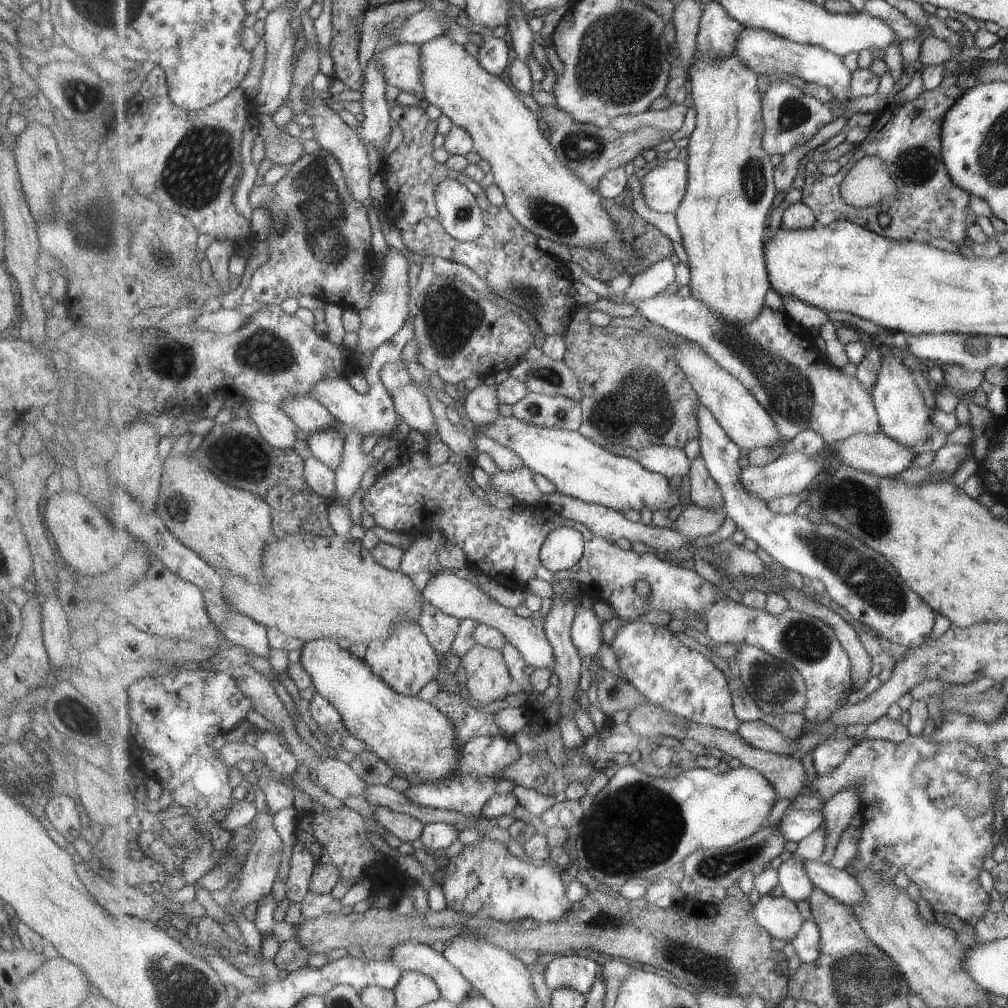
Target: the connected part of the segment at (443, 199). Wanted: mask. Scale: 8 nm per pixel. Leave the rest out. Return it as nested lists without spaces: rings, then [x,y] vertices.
[[[443,180],[435,190],[439,218],[453,238],[475,242],[487,230],[486,219],[476,195],[457,180]]]

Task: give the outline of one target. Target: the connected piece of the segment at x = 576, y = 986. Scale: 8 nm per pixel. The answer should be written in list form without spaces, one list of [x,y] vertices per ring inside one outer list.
[[[557,955],[546,970],[545,982],[552,990],[571,988],[587,995],[591,992],[600,970],[601,961],[595,955]]]

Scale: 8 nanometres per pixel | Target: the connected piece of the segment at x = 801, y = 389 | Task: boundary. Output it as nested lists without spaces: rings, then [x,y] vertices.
[[[613,288],[609,290],[613,296],[616,295],[617,303],[634,305],[637,312],[653,324],[658,324],[667,331],[675,332],[697,343],[713,360],[721,364],[721,368],[737,375],[737,378],[740,378],[752,391],[753,396],[765,407],[765,410],[772,414],[777,428],[790,442],[804,430],[818,432],[828,444],[845,440],[859,433],[870,435],[881,431],[880,414],[877,412],[876,403],[873,402],[872,391],[861,384],[857,375],[849,376],[847,372],[830,365],[826,355],[817,350],[816,337],[804,327],[799,326],[790,315],[765,307],[765,310],[751,324],[749,322],[743,324],[743,322],[729,322],[721,318],[715,310],[711,310],[711,306],[707,306],[705,302],[693,296],[681,298],[676,293],[671,296],[657,294],[653,298],[627,302],[625,293],[617,295]]]

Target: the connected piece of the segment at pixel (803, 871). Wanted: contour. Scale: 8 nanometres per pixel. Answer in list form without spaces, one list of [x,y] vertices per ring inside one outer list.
[[[796,852],[778,868],[780,887],[785,896],[795,902],[808,900],[815,892],[814,882],[807,872],[805,860]]]

